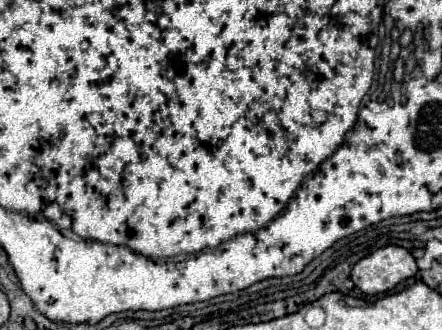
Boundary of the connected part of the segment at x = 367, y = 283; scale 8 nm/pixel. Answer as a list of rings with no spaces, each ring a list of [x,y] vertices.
[[[384,246],[362,258],[354,268],[350,280],[360,292],[376,296],[394,290],[400,282],[418,274],[414,256],[400,246]]]

